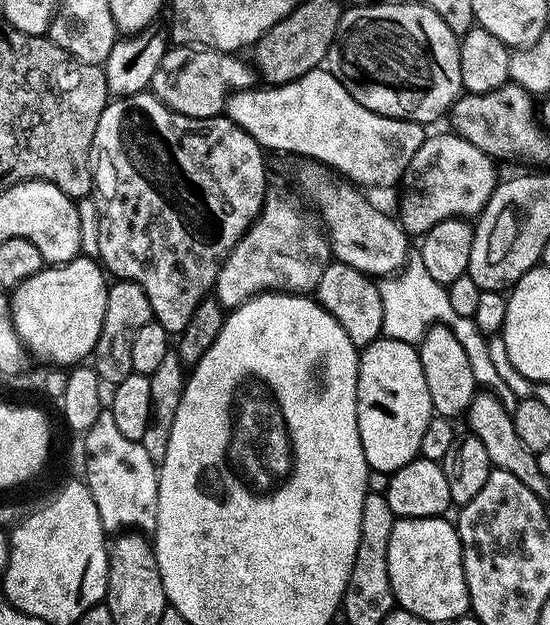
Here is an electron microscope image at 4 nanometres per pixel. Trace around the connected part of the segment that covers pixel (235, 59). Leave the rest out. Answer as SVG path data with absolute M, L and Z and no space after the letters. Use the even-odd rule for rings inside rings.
M169 47L168 52L162 54L162 62L158 62L154 70L150 91L172 112L210 120L224 112L224 104L231 93L253 87L253 69L247 63L244 65L240 58L231 52L216 52L212 48Z

